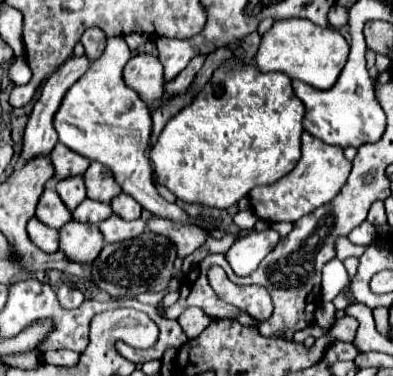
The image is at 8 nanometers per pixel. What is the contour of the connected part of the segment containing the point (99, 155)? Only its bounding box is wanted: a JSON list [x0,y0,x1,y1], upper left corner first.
[54,37,196,223]

